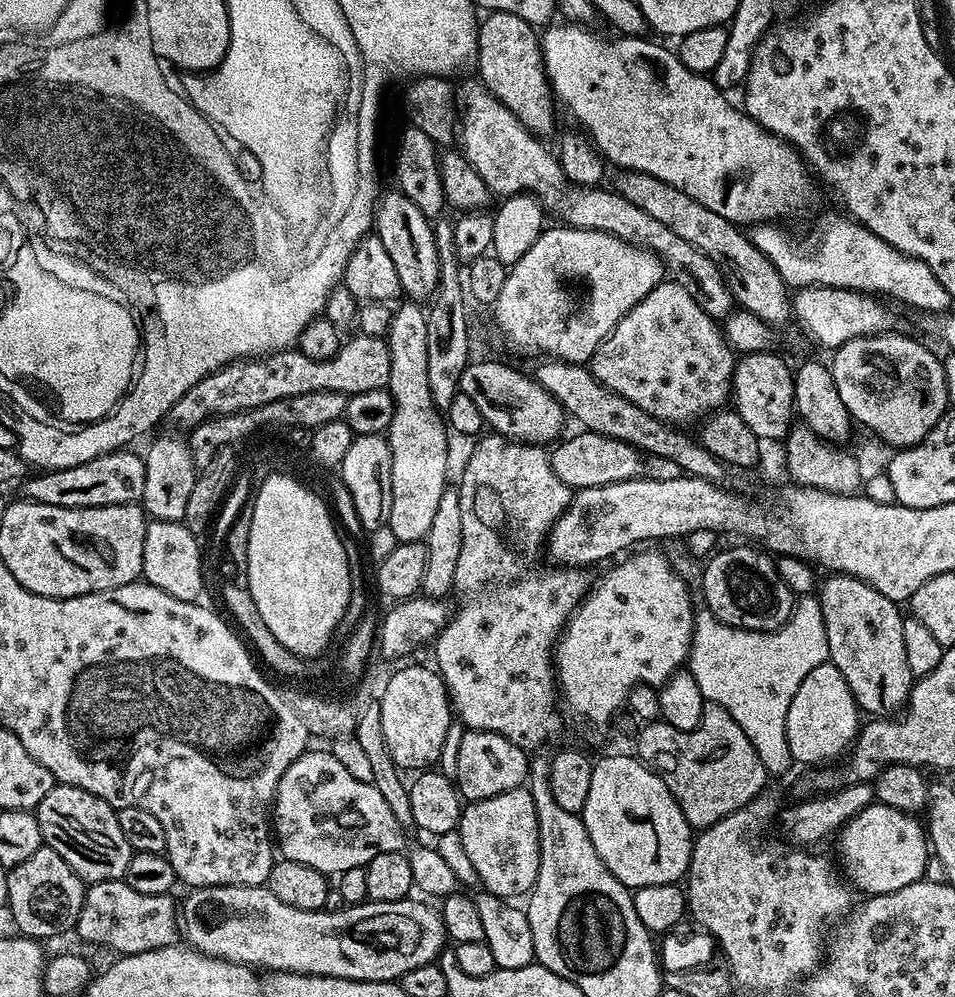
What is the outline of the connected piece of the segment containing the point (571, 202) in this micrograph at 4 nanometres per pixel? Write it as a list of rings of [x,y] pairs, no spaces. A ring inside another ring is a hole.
[[[478,80],[466,82],[457,90],[458,116],[457,145],[464,157],[478,171],[487,188],[500,198],[528,193],[547,211],[560,212],[571,227],[584,228],[591,232],[605,232],[617,236],[639,248],[645,248],[664,261],[665,269],[685,272],[690,279],[696,280],[694,295],[698,306],[706,310],[713,320],[723,322],[734,310],[734,301],[726,286],[718,266],[710,262],[702,250],[690,246],[683,238],[678,238],[670,226],[662,226],[658,218],[638,210],[634,202],[621,196],[615,190],[607,192],[604,186],[590,189],[574,187],[565,178],[559,159],[542,146],[543,141],[528,132],[518,118],[498,102]]]

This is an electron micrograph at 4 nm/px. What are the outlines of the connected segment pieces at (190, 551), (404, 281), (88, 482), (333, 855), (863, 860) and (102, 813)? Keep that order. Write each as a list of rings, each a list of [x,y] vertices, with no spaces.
[[[152,520],[142,550],[143,579],[179,600],[199,601],[204,588],[204,564],[200,561],[200,544],[196,540],[199,540],[197,533],[191,532],[179,520]]]
[[[398,190],[391,191],[388,193],[385,191],[379,197],[374,217],[374,235],[382,242],[382,246],[386,246],[386,254],[390,254],[390,258],[394,262],[394,270],[398,270],[401,293],[409,301],[427,302],[432,299],[434,290],[440,281],[440,255],[436,249],[436,233],[429,217],[424,216],[422,210],[418,210],[418,206],[414,206],[414,202],[410,202],[410,198],[406,198]]]
[[[132,450],[107,452],[98,458],[90,458],[90,462],[82,462],[66,470],[41,471],[39,474],[32,474],[36,476],[29,475],[22,484],[23,495],[36,504],[63,508],[118,506],[143,501],[146,490],[144,456],[128,451]]]
[[[309,750],[304,755],[299,756],[292,765],[286,770],[286,774],[282,774],[282,778],[278,782],[278,790],[276,791],[276,799],[274,801],[274,840],[278,845],[278,852],[283,859],[293,860],[294,862],[302,862],[302,866],[314,866],[314,870],[325,874],[339,874],[350,870],[351,868],[363,868],[374,858],[378,858],[378,854],[390,854],[391,852],[404,852],[404,836],[406,829],[400,825],[398,818],[394,818],[394,810],[390,810],[390,806],[386,806],[386,798],[382,798],[382,794],[378,794],[378,790],[373,784],[366,781],[359,781],[350,774],[338,758],[332,755],[331,751],[315,752]]]
[[[874,802],[866,806],[866,810],[852,816],[840,829],[839,867],[847,883],[857,893],[881,896],[925,879],[928,856],[930,860],[930,841],[925,825],[916,820],[919,819],[915,815]]]
[[[57,783],[34,811],[44,844],[58,850],[58,854],[66,858],[81,880],[95,882],[124,877],[133,851],[130,842],[126,842],[122,835],[122,826],[118,826],[117,809],[109,806],[105,800],[78,786]]]

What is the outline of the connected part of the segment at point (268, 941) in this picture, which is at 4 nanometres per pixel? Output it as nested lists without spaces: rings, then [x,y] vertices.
[[[227,884],[217,888],[197,888],[187,893],[184,904],[178,908],[178,928],[189,945],[198,952],[203,952],[206,956],[217,956],[223,960],[229,960],[235,964],[247,964],[249,968],[257,970],[267,970],[270,972],[297,972],[298,974],[312,974],[318,976],[329,976],[330,978],[350,978],[351,980],[390,980],[399,981],[401,976],[406,975],[410,970],[414,970],[423,964],[431,964],[439,957],[440,953],[445,951],[446,937],[444,934],[444,923],[440,917],[439,911],[432,908],[423,899],[409,898],[399,900],[398,902],[374,902],[367,899],[362,904],[350,904],[342,910],[325,912],[323,910],[315,912],[314,910],[298,910],[298,906],[286,906],[279,898],[274,898],[274,894],[266,886],[242,886],[241,884]]]

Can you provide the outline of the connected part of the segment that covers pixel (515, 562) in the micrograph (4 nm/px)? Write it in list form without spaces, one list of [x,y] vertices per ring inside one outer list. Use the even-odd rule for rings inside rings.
[[[499,434],[481,435],[473,444],[476,445],[473,446],[472,453],[469,454],[468,461],[464,464],[464,473],[461,474],[460,481],[458,481],[460,505],[462,506],[462,551],[458,554],[458,566],[454,569],[454,592],[455,595],[460,595],[460,605],[454,608],[448,623],[445,624],[444,629],[440,631],[434,641],[434,649],[436,648],[434,664],[440,675],[444,677],[444,684],[448,687],[455,715],[465,729],[473,732],[502,734],[502,738],[514,742],[514,746],[533,750],[532,748],[542,747],[547,740],[554,739],[560,732],[560,716],[556,713],[558,685],[554,675],[554,649],[572,611],[580,605],[580,601],[592,587],[594,576],[591,576],[591,571],[583,568],[556,566],[553,567],[553,572],[539,572],[538,569],[532,568],[535,566],[540,552],[542,556],[542,549],[545,547],[554,522],[558,522],[558,518],[568,508],[568,503],[574,495],[573,489],[568,488],[566,482],[562,482],[562,478],[558,478],[558,474],[554,474],[551,455],[539,444],[525,444],[522,440],[509,440],[508,437]]]

